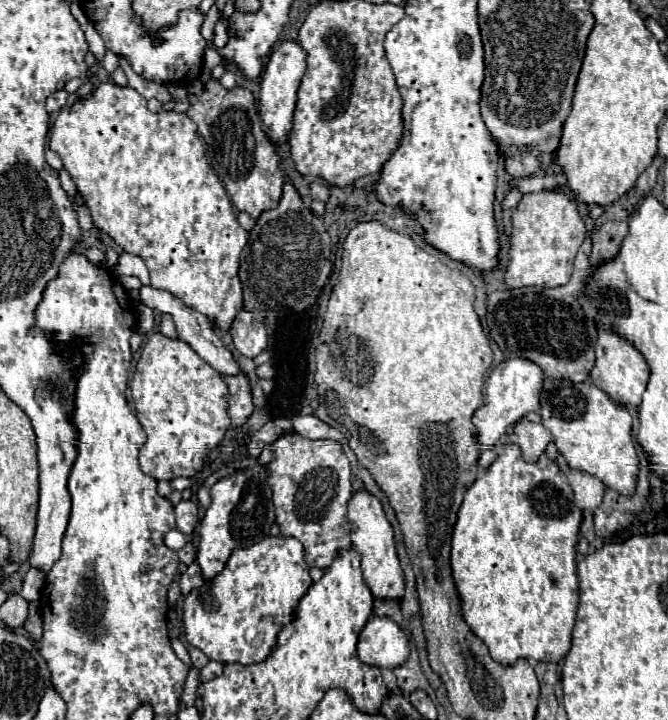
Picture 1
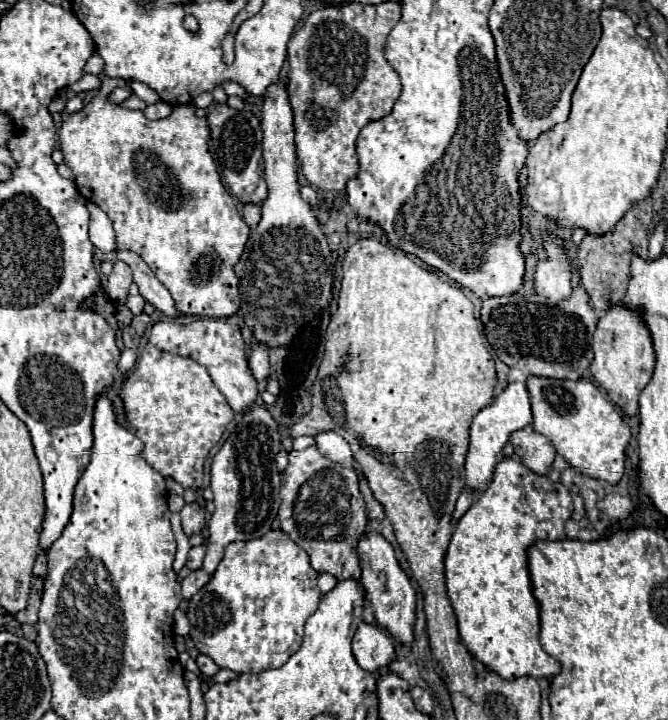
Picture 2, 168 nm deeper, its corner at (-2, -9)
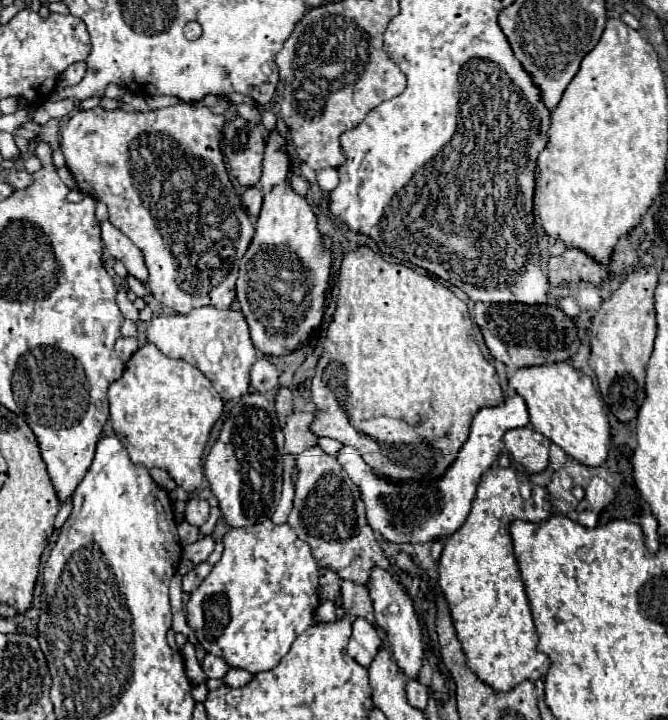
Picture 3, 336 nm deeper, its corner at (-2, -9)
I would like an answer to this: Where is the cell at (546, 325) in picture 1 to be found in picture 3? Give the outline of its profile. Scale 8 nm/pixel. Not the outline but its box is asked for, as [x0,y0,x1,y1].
[474,304,580,368]

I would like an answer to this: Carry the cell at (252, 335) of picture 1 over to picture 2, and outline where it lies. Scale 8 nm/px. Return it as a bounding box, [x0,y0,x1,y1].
[248,344,270,382]

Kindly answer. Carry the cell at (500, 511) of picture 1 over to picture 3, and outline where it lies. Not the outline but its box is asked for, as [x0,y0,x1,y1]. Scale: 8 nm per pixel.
[438,464,552,692]

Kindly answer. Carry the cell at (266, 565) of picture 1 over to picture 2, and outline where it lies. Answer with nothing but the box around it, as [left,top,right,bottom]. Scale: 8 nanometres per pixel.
[186,530,322,674]

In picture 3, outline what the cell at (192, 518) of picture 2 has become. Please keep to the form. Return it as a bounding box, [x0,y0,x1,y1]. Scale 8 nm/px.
[184,496,210,526]

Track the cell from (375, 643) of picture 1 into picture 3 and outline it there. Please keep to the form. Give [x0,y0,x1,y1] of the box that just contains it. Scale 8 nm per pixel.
[348,618,380,668]

